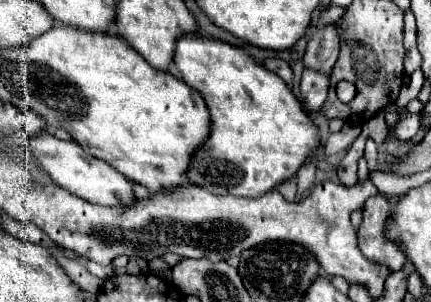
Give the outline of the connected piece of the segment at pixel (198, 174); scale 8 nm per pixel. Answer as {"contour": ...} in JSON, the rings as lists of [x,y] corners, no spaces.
{"contour":[[[183,36],[177,42],[175,66],[181,72],[183,82],[201,92],[213,120],[205,148],[197,150],[191,162],[189,170],[191,184],[213,190],[215,194],[257,198],[273,190],[281,182],[295,178],[297,170],[319,150],[319,146],[323,146],[315,122],[309,118],[305,106],[287,88],[283,78],[277,78],[277,74],[265,70],[241,48],[201,36]]]}

